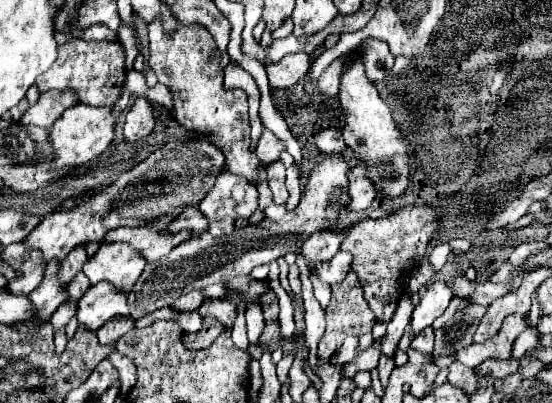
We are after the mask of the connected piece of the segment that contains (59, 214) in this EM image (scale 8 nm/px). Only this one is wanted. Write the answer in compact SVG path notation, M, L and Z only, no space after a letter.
M179 137L167 141L145 161L121 173L101 195L91 197L71 211L57 209L45 215L25 239L27 249L39 249L45 261L57 259L61 263L71 249L89 241L101 243L101 237L119 225L139 225L143 217L177 217L187 205L197 203L209 191L211 179L217 177L223 163L223 153L205 139Z

